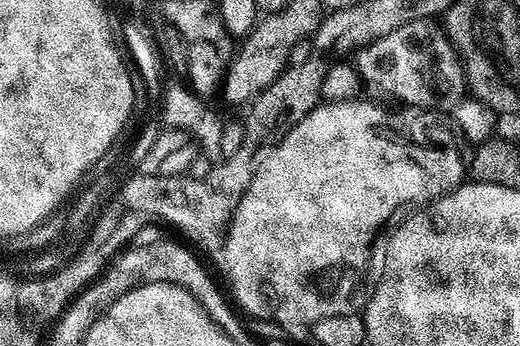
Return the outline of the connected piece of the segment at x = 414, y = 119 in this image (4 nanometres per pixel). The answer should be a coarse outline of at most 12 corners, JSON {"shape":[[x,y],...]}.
{"shape":[[322,102],[219,252],[246,316],[364,312],[373,242],[466,178],[429,109]]}

